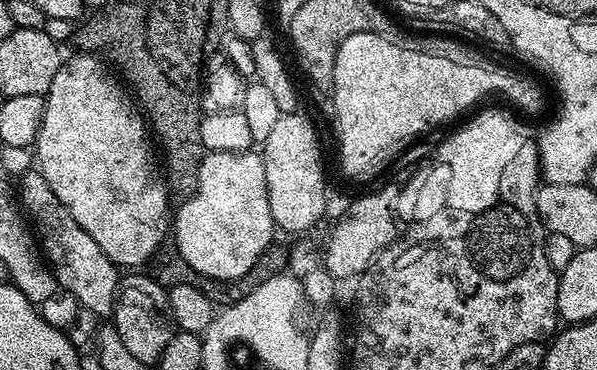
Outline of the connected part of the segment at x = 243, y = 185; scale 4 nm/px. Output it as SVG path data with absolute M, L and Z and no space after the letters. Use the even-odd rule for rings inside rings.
M209 152L199 168L199 180L195 189L192 191L193 198L189 199L175 214L175 230L177 226L177 242L175 248L183 256L183 260L187 260L187 264L191 264L191 268L195 268L195 272L199 272L208 278L218 278L224 282L232 282L233 279L243 276L250 268L257 263L259 256L274 241L275 227L273 217L271 216L271 204L267 200L267 180L265 179L265 159L257 152Z

